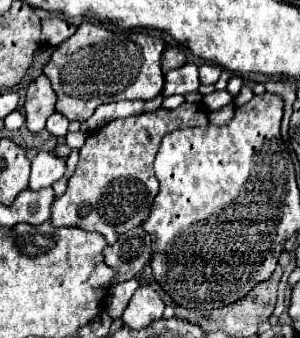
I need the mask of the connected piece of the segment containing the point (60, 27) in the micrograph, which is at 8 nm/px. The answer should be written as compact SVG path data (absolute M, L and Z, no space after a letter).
M48 17L42 21L42 41L52 47L58 47L64 39L74 35L74 31L76 27L60 17Z

